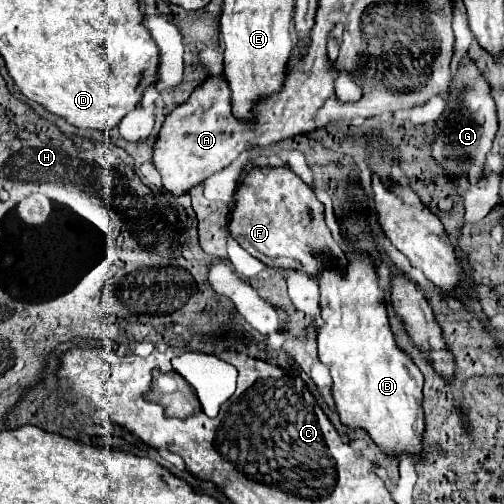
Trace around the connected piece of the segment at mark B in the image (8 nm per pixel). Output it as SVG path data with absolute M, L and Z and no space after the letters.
M350 252L350 262L346 272L340 270L326 270L318 278L320 292L322 292L322 330L318 332L318 358L330 370L332 376L332 396L336 410L340 414L342 424L356 432L366 432L372 442L390 458L400 460L402 454L412 458L420 458L424 454L422 438L424 438L424 410L422 410L422 372L410 360L406 352L396 346L394 334L388 324L386 306L380 302L384 294L378 286L378 274L374 264L364 254Z

